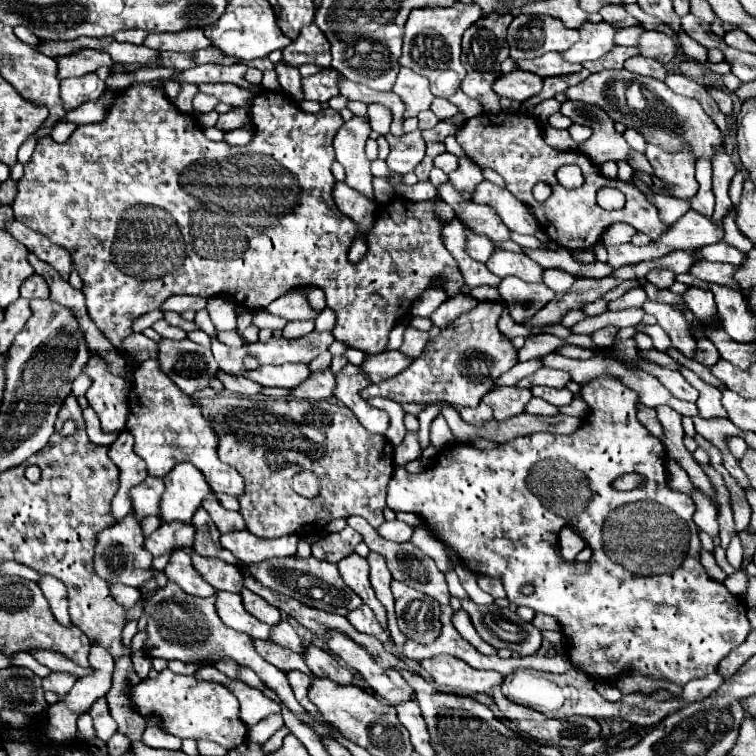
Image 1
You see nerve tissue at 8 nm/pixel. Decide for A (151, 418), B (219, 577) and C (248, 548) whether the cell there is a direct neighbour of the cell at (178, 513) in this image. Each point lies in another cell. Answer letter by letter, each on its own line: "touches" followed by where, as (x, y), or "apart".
A: touches (196, 467)
B: apart
C: apart

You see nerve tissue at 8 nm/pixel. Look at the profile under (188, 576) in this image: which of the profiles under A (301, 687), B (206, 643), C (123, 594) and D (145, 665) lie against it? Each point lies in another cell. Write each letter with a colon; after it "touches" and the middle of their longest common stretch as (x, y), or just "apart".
A: apart
B: touches (188, 592)
C: apart
D: apart

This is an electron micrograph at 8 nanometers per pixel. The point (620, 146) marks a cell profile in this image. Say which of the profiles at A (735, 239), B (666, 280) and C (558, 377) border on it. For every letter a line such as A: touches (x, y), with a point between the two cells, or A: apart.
A: apart
B: apart
C: apart

